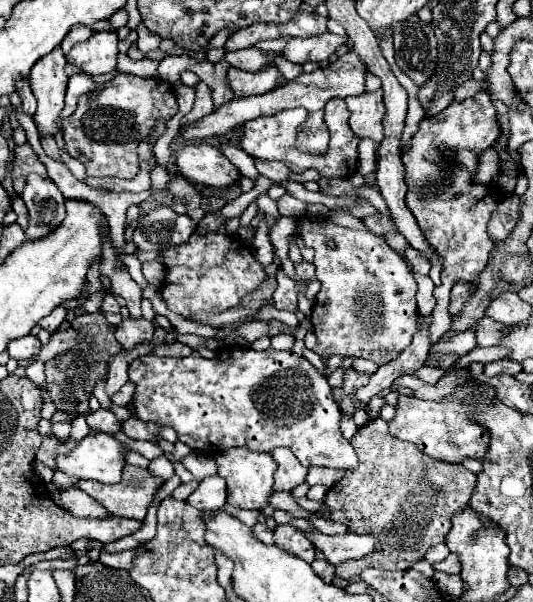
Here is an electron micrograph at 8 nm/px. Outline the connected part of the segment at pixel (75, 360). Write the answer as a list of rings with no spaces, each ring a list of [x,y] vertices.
[[[103,312],[77,316],[71,326],[81,334],[81,342],[77,342],[63,356],[57,356],[57,358],[53,358],[53,360],[49,360],[45,364],[47,390],[51,394],[51,400],[53,400],[56,409],[63,412],[75,412],[75,414],[87,414],[89,406],[85,408],[85,412],[79,412],[77,410],[77,404],[89,402],[89,396],[93,394],[95,384],[99,380],[105,380],[107,378],[109,360],[121,352],[121,346],[119,346],[119,342],[113,336],[115,326],[105,320],[105,314]]]

